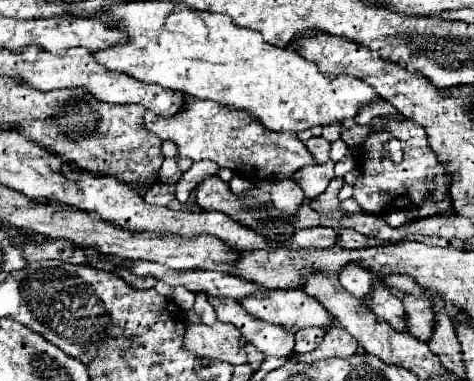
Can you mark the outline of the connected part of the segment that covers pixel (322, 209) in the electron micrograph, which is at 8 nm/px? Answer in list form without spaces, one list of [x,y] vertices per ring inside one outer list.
[[[336,178],[331,180],[326,192],[322,196],[318,196],[316,200],[312,200],[312,208],[320,214],[328,214],[332,210],[341,210],[341,201],[338,198],[339,190],[343,186],[343,180]]]

